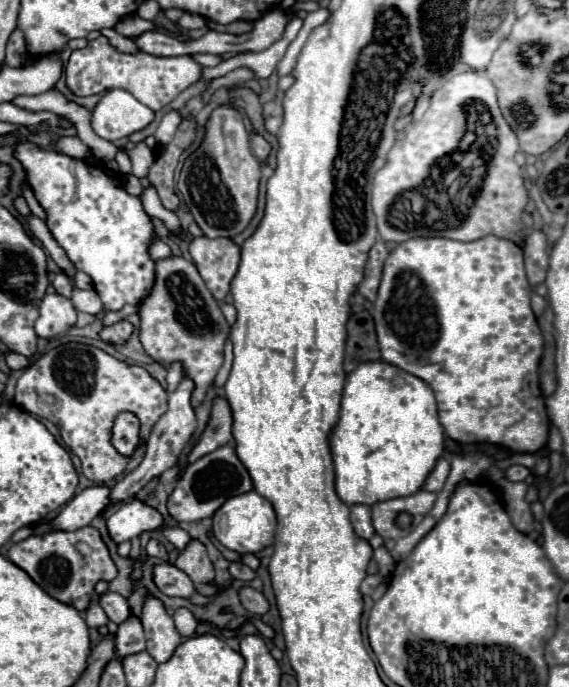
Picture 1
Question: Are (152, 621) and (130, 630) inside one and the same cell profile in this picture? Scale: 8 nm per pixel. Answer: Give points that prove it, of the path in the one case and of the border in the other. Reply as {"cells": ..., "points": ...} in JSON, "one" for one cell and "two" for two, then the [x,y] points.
{"cells":"two","points":[[140,619],[146,639],[146,650]]}

